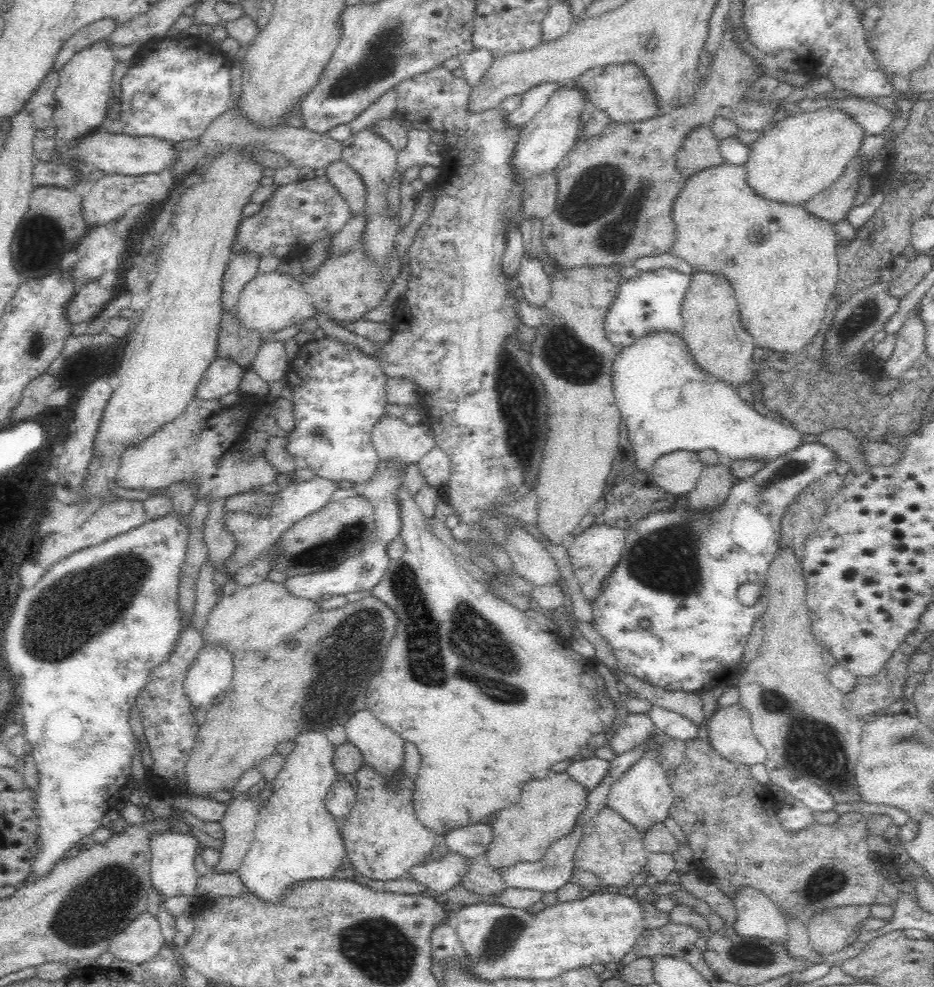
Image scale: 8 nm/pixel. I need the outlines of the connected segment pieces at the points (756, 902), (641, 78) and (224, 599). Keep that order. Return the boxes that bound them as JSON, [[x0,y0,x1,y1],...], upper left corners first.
[[732,886,788,942],[572,64,658,122],[201,579,318,656]]

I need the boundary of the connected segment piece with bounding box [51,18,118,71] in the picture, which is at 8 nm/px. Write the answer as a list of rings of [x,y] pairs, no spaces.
[[[113,18],[97,20],[77,30],[62,46],[56,55],[51,70],[60,71],[61,68],[85,46],[104,41],[118,26]]]

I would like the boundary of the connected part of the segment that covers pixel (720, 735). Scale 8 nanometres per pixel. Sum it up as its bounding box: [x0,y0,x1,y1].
[706,704,767,767]

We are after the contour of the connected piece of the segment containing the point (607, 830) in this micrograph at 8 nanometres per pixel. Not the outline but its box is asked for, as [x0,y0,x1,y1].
[574,806,648,886]

